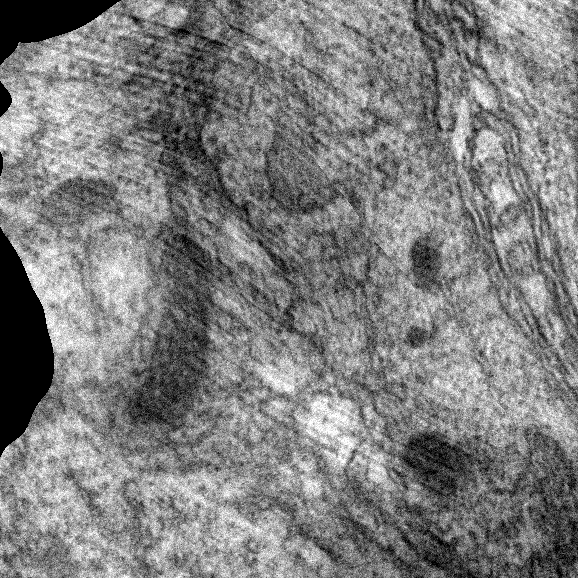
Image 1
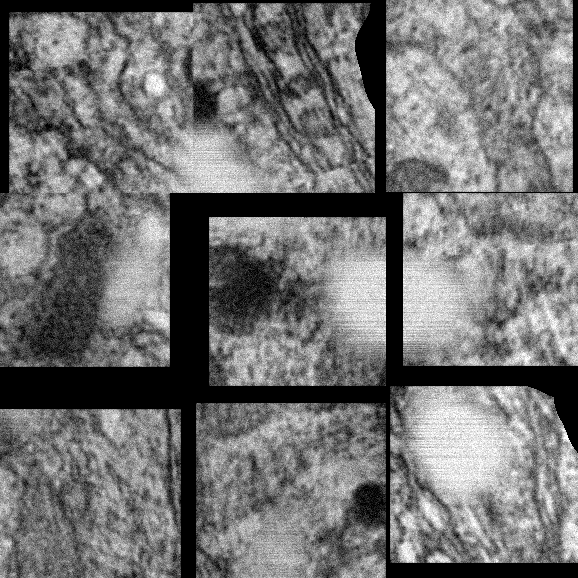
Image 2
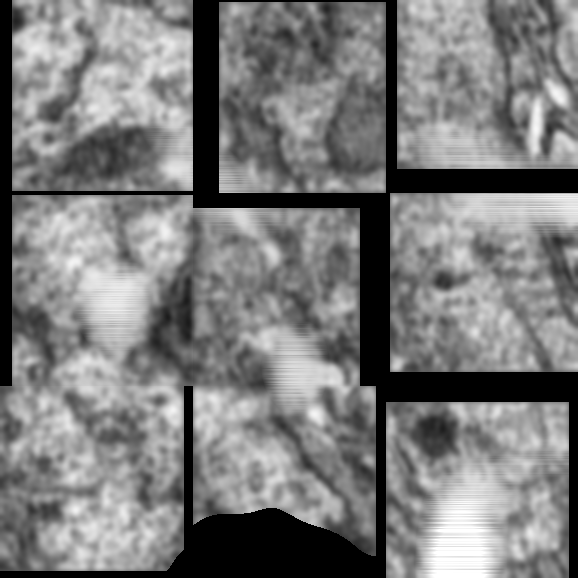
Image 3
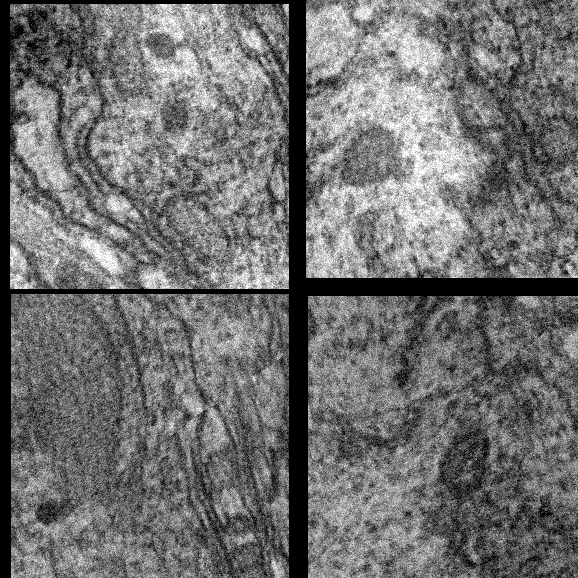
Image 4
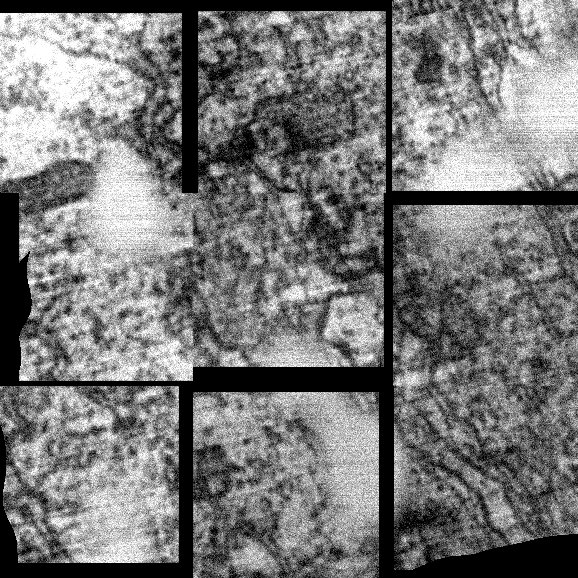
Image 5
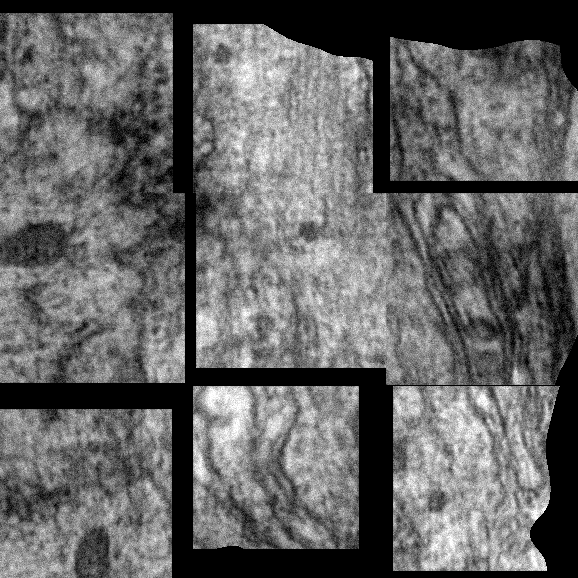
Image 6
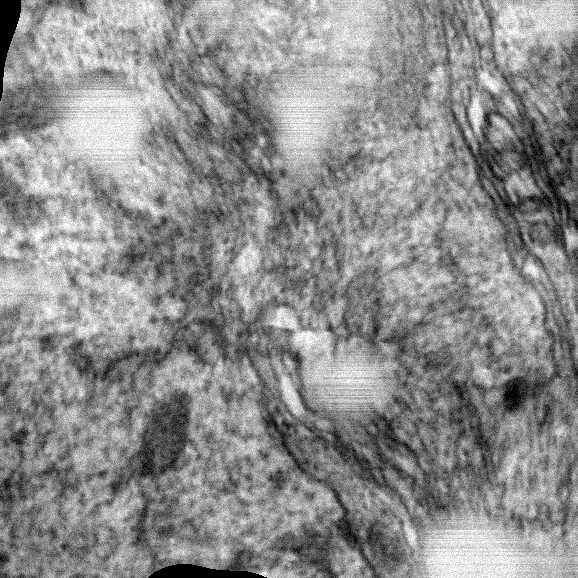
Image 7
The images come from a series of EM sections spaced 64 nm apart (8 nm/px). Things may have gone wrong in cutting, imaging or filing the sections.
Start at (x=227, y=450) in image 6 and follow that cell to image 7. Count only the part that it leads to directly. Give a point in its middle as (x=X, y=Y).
(x=312, y=341)

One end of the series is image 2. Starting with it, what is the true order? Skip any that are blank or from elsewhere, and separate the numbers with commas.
2, 1, 3, 5, 7, 6, 4

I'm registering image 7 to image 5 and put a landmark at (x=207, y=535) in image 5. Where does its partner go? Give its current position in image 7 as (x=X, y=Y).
(x=135, y=518)

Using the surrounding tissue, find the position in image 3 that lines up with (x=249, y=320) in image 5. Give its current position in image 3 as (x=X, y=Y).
(x=218, y=372)

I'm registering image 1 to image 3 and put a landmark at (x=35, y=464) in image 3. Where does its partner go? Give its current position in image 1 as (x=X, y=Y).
(x=43, y=541)

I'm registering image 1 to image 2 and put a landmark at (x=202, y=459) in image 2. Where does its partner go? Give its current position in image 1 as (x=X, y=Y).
(x=277, y=237)

